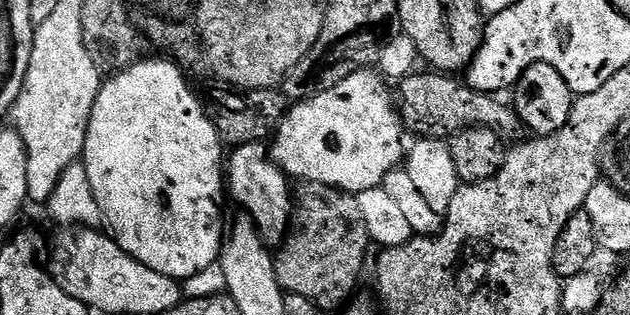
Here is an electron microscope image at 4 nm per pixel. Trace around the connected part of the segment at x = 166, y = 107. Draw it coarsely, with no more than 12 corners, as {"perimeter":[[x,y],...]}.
{"perimeter":[[187,76],[98,88],[81,162],[109,234],[179,281],[219,262],[224,144]]}

